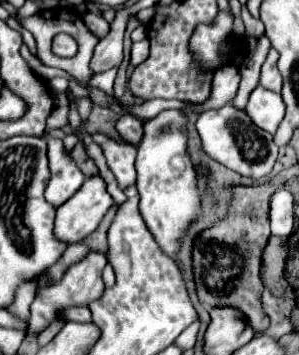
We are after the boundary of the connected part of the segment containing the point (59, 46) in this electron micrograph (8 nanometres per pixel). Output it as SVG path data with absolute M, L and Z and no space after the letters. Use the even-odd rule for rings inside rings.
M57 34L53 40L53 52L63 58L71 58L77 52L77 42L69 34Z

